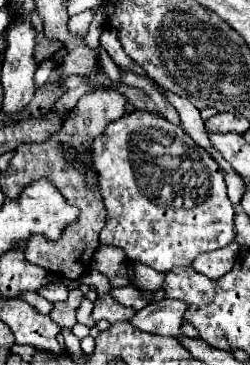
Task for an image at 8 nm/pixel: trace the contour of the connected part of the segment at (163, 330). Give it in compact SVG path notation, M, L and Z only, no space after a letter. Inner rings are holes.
M164 299L160 303L140 309L132 317L132 325L146 333L178 339L182 337L182 325L186 323L184 313L186 313L186 303L176 299Z

